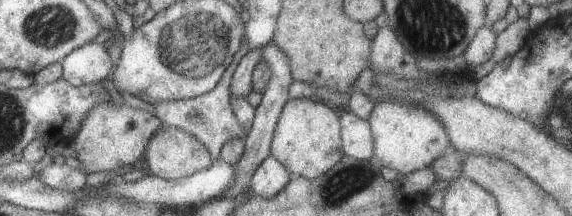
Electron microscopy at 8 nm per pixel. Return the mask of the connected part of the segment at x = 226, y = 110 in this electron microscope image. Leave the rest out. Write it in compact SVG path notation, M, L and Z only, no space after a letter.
M248 37L243 38L243 46L241 50L235 54L233 64L229 64L221 82L211 92L207 94L176 101L154 102L156 115L164 122L166 127L177 127L193 134L199 138L205 146L209 148L209 152L213 154L213 160L221 160L222 150L228 140L233 138L246 139L250 132L245 130L245 126L239 122L238 116L232 107L231 84L233 84L233 72L236 70L243 55L248 52Z

